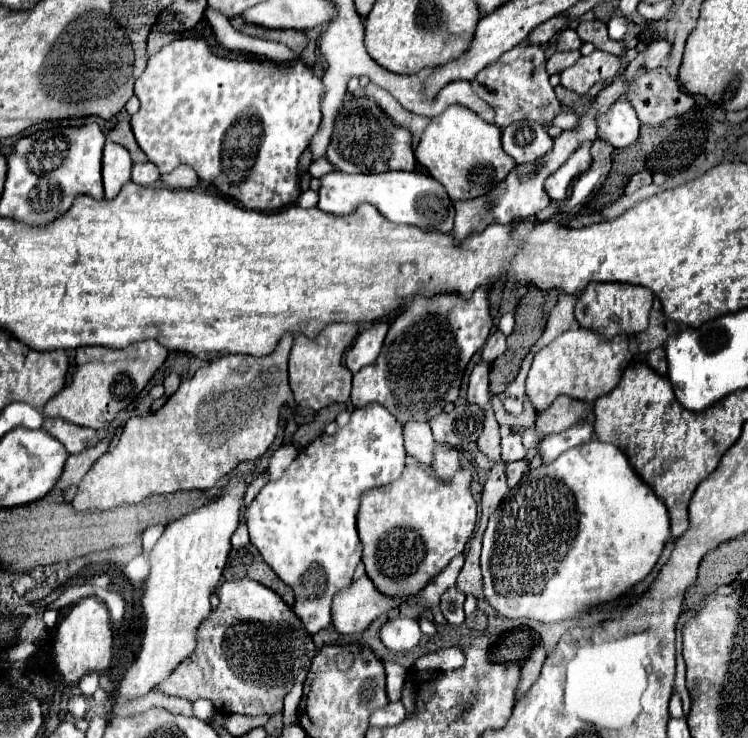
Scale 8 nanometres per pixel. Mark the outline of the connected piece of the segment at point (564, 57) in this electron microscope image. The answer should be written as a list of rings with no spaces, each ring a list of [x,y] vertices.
[[[554,52],[550,58],[548,58],[548,64],[546,64],[546,70],[548,74],[560,74],[564,68],[572,66],[576,60],[580,58],[580,52]]]

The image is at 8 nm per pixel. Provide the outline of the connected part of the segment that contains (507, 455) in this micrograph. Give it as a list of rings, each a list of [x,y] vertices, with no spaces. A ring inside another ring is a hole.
[[[510,432],[510,434],[502,436],[502,460],[504,462],[524,460],[526,454],[528,454],[528,450],[524,448],[518,432]]]

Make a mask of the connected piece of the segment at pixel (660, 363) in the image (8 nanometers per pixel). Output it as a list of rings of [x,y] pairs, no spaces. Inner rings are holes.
[[[656,348],[656,350],[648,352],[648,356],[646,356],[644,362],[646,362],[652,370],[656,370],[660,376],[666,376],[668,366],[666,366],[666,352],[664,352],[664,348]]]

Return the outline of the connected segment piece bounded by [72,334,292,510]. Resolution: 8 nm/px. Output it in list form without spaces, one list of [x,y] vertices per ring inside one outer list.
[[[284,334],[280,338],[276,350],[272,354],[268,354],[268,356],[248,356],[248,354],[222,356],[222,358],[216,358],[210,364],[198,368],[192,378],[184,378],[182,384],[180,384],[180,388],[168,398],[168,402],[158,412],[150,412],[146,416],[134,416],[134,418],[130,418],[126,422],[126,426],[122,430],[122,436],[120,436],[120,442],[116,444],[116,448],[114,450],[108,450],[102,458],[98,458],[94,462],[94,466],[88,470],[88,474],[80,480],[78,492],[76,492],[74,500],[72,500],[72,506],[76,510],[108,510],[108,508],[114,508],[114,506],[120,506],[120,504],[136,504],[136,502],[142,502],[144,498],[148,498],[152,494],[168,494],[168,492],[194,490],[194,488],[206,490],[206,488],[216,486],[216,482],[222,476],[226,476],[228,472],[236,470],[238,464],[252,462],[252,460],[260,458],[270,448],[270,444],[274,442],[274,438],[278,434],[278,414],[280,414],[280,408],[288,400],[292,400],[292,392],[290,392],[290,386],[288,386],[288,354],[290,354],[290,348],[292,348],[292,334]]]

